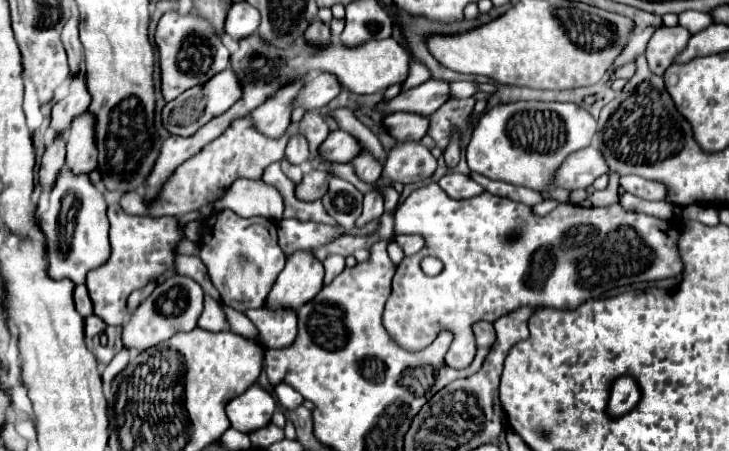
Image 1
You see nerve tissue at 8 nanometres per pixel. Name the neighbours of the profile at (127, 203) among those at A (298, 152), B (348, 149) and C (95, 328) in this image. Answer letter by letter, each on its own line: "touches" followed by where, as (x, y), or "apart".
A: touches (306, 142)
B: touches (321, 144)
C: apart

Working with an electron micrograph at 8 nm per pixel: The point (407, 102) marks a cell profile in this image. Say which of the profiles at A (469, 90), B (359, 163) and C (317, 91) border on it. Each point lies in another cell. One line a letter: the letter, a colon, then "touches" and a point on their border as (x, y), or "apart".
A: touches (449, 90)
B: apart
C: apart

